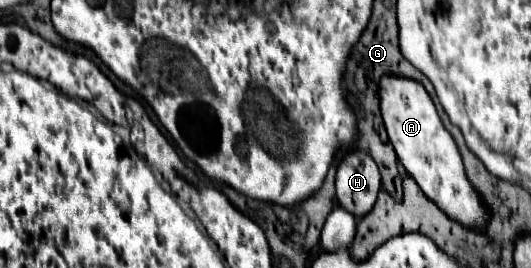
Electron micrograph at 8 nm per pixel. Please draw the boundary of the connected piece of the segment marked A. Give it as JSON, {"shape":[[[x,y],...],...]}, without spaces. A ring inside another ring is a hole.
{"shape":[[[383,76],[379,86],[381,86],[379,90],[381,118],[399,162],[415,178],[423,194],[429,200],[433,200],[449,218],[461,222],[463,226],[485,230],[485,222],[489,222],[489,214],[485,214],[485,206],[477,196],[477,190],[467,180],[459,156],[459,148],[453,136],[441,124],[435,104],[427,94],[427,90],[417,80],[393,78],[393,76]]]}

